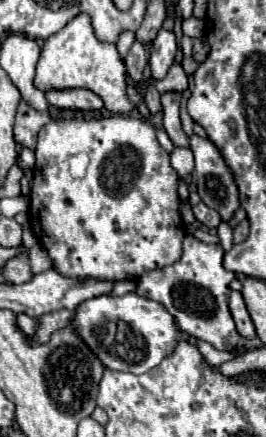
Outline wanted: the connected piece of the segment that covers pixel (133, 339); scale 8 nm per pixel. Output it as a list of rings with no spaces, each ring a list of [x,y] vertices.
[[[126,293],[122,297],[100,295],[96,299],[88,299],[76,307],[70,323],[106,369],[130,371],[136,375],[156,367],[166,355],[172,353],[178,341],[174,317],[160,303],[144,299],[136,293]]]

